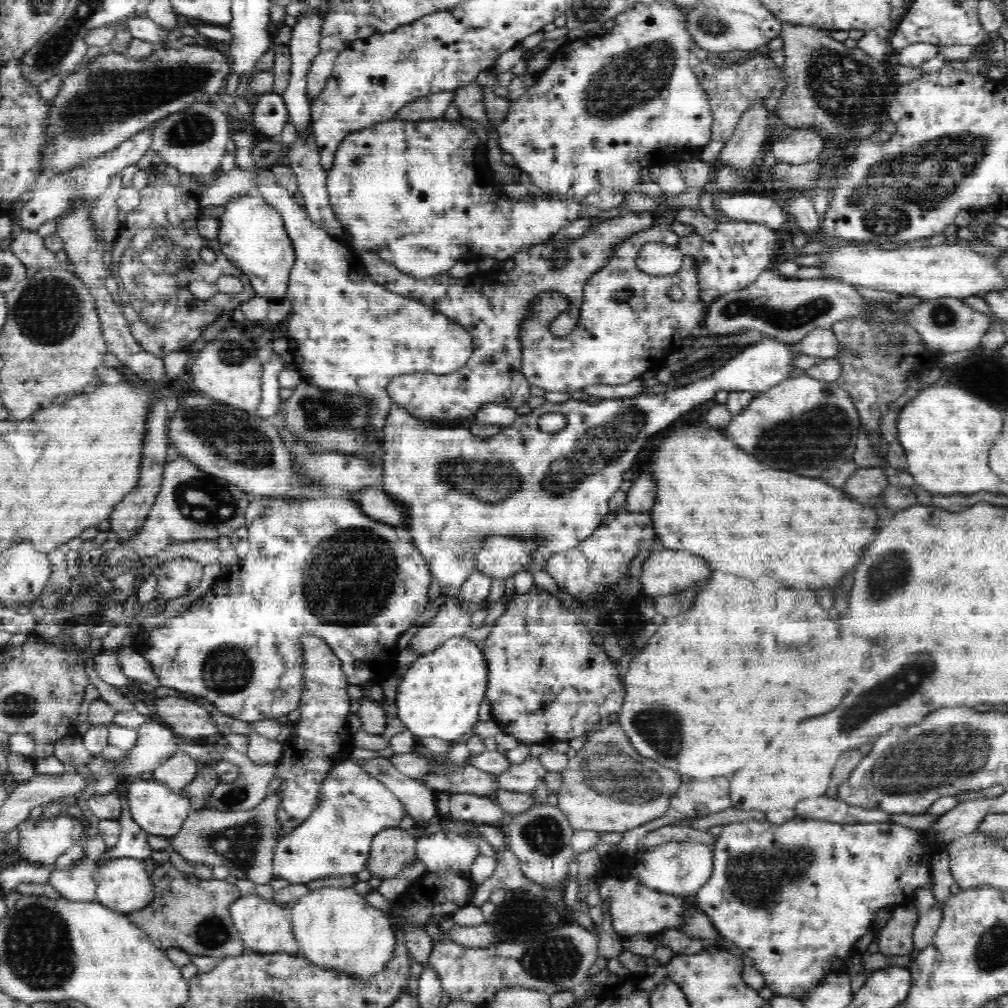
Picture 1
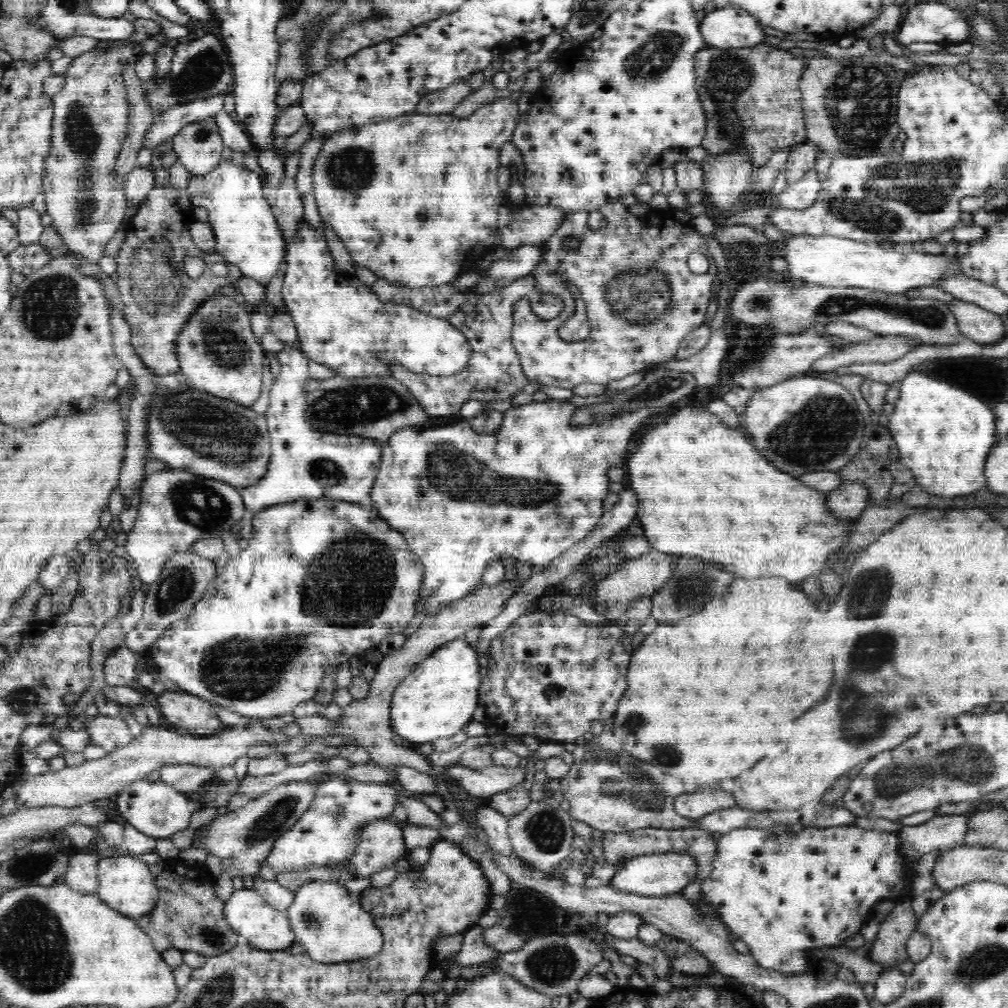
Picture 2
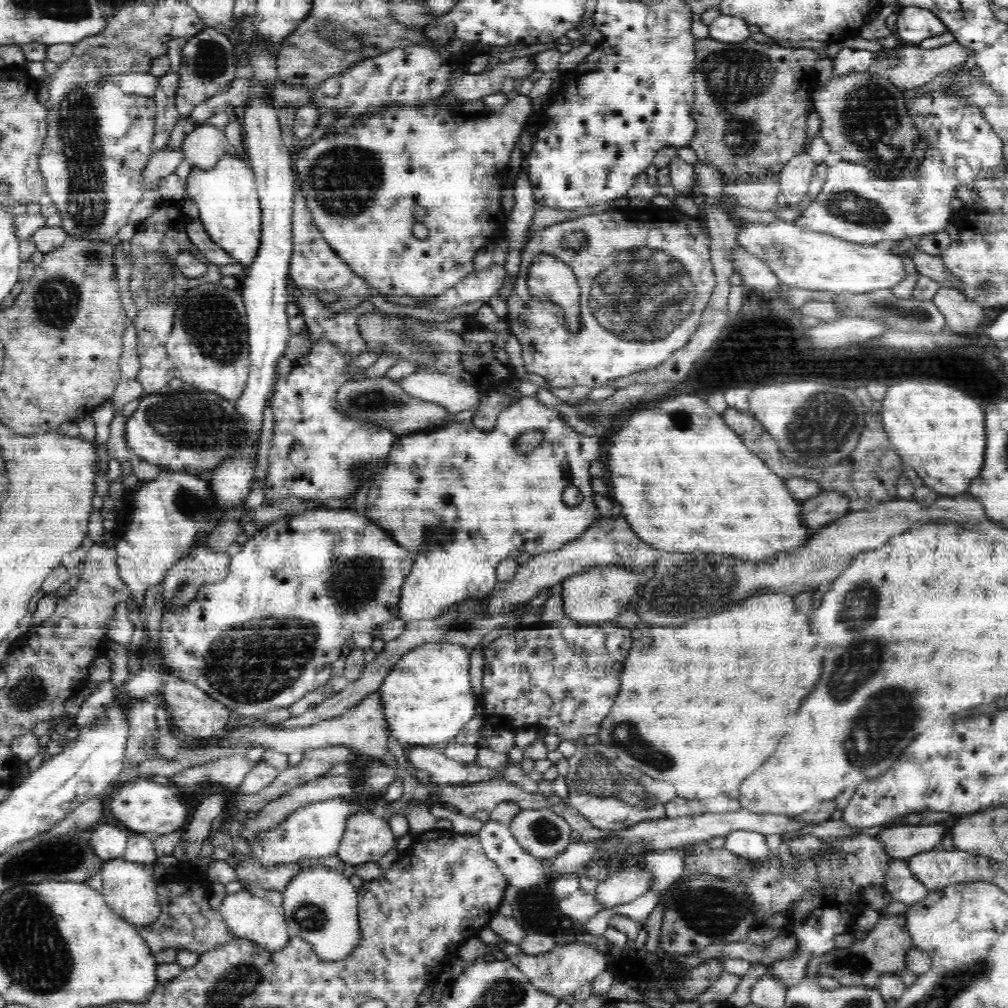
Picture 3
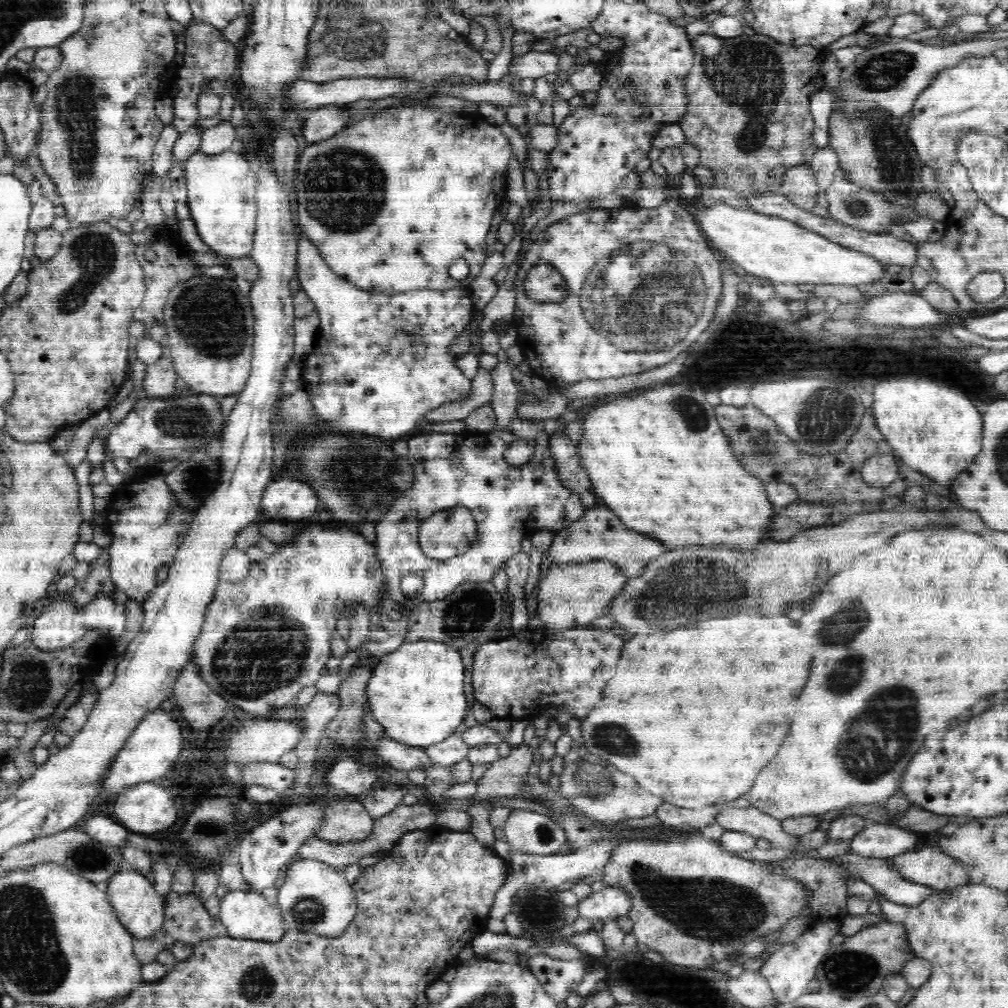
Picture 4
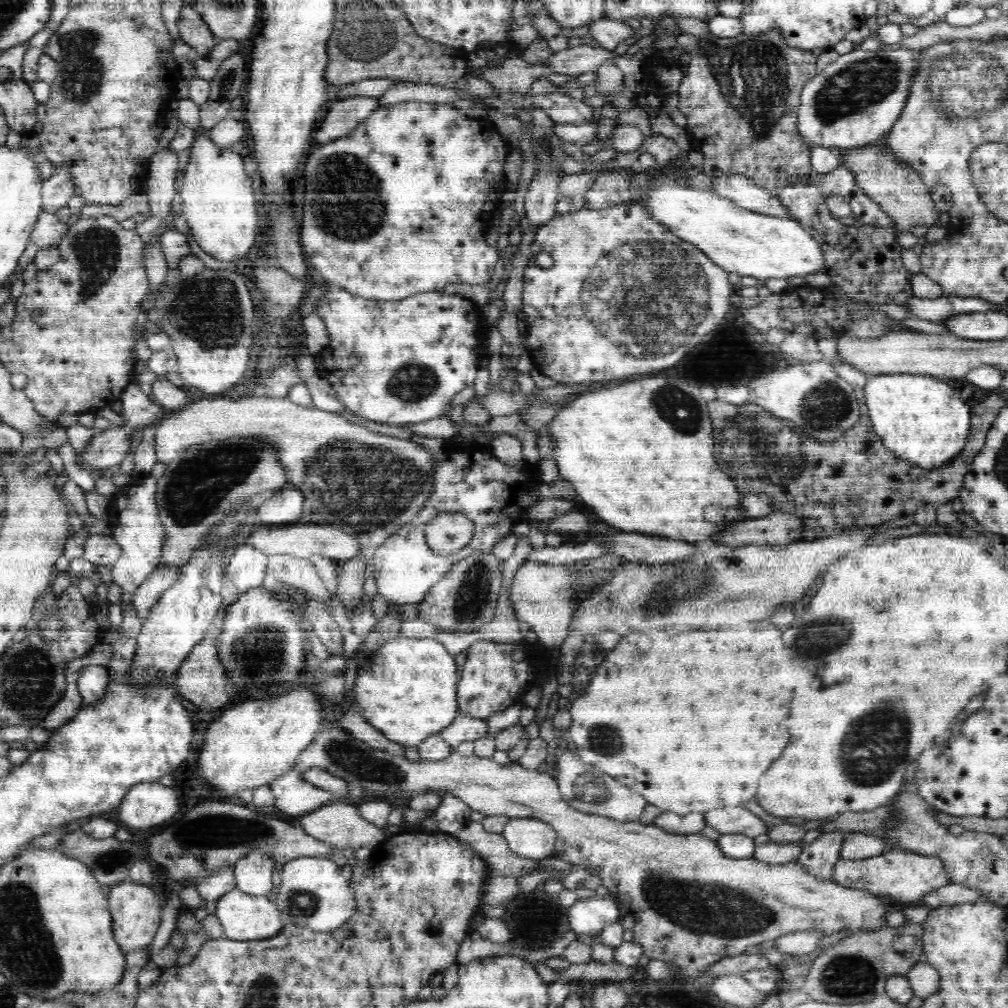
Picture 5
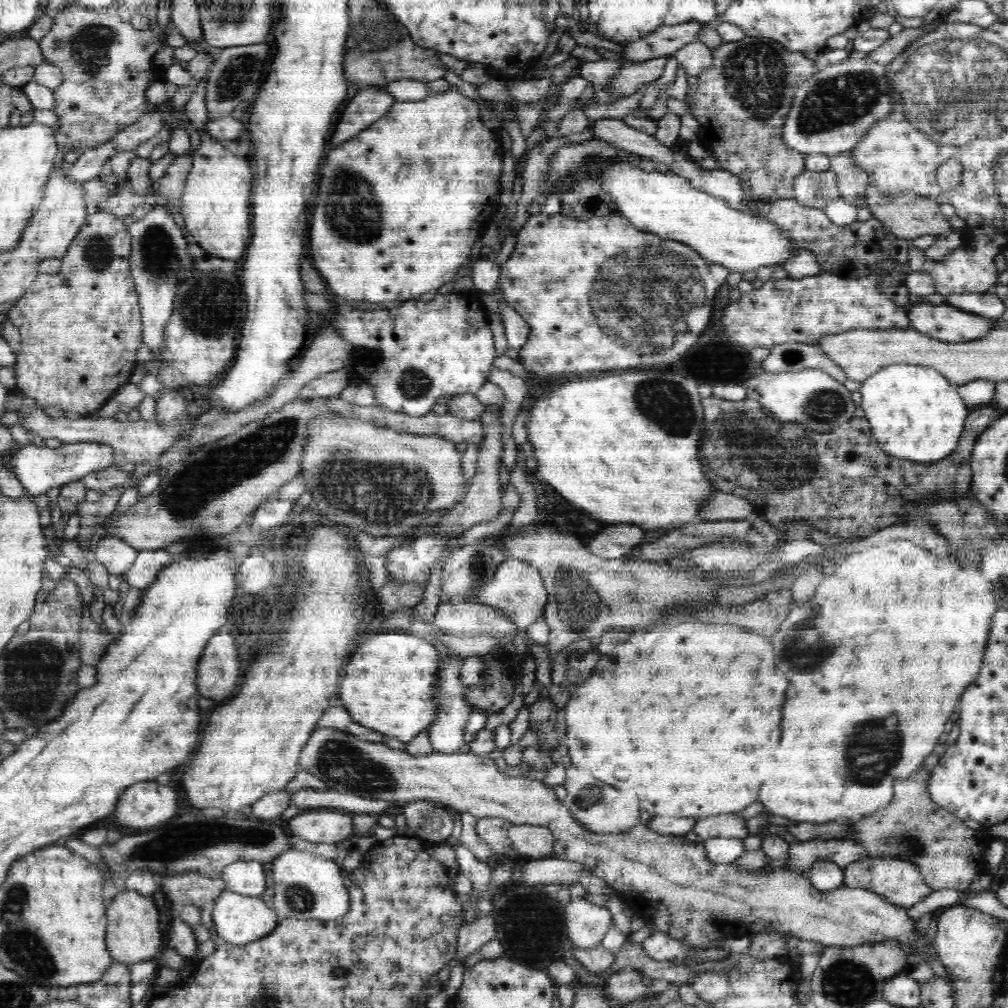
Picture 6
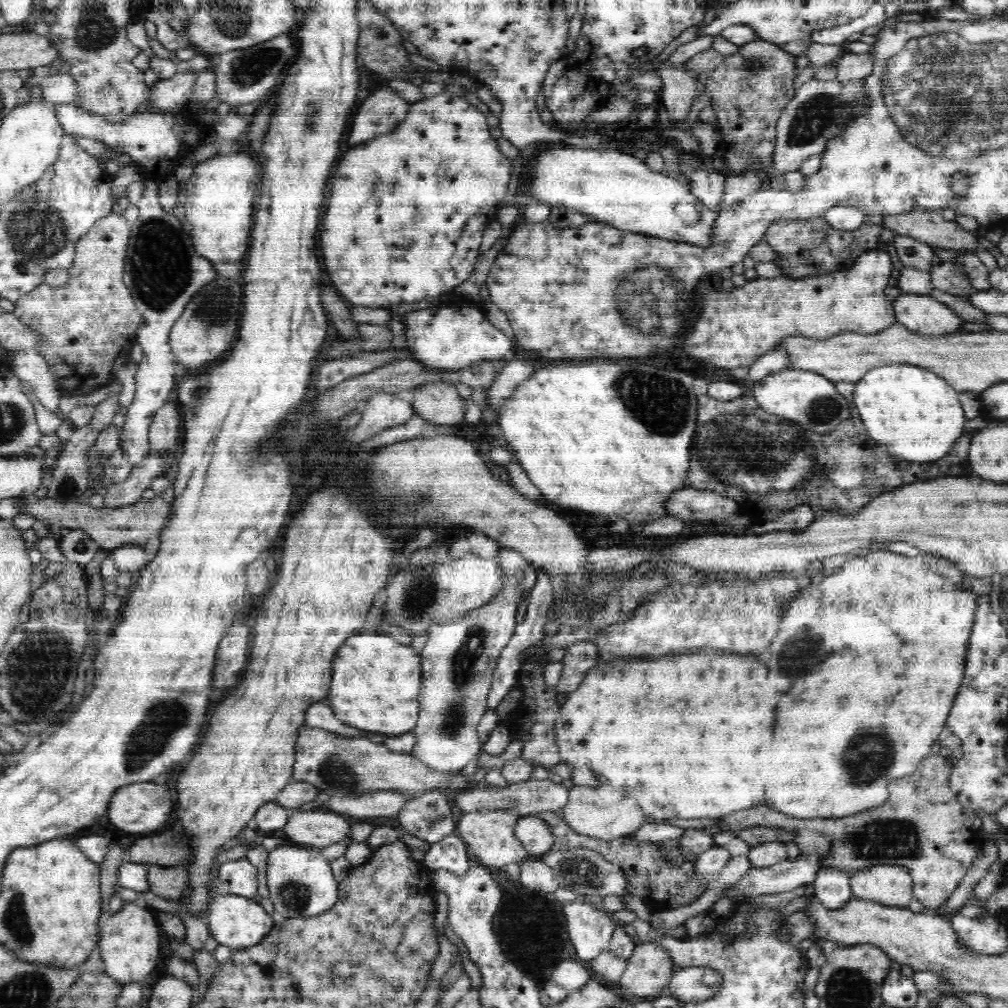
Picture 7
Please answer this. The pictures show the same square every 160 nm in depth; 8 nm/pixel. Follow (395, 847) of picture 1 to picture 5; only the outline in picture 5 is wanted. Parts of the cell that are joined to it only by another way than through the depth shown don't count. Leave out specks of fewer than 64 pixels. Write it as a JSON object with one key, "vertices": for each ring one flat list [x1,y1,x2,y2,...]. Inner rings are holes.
{"vertices":[[340,801,326,803,324,806,316,808,316,810,301,815,297,825,304,829,306,834,322,842,327,842,336,849,354,848,356,850,362,847,371,849,386,837,381,828,362,818,355,805]]}

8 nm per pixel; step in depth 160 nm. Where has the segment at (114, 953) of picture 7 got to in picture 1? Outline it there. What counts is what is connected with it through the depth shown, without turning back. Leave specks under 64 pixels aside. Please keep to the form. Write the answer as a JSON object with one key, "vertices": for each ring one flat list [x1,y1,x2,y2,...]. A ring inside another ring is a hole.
{"vertices":[[113,858,105,862,100,866,97,875,94,876,97,886,95,900,110,910,125,914,146,908,154,900,154,885,152,884,150,875,145,870,143,862,143,860,137,858]]}

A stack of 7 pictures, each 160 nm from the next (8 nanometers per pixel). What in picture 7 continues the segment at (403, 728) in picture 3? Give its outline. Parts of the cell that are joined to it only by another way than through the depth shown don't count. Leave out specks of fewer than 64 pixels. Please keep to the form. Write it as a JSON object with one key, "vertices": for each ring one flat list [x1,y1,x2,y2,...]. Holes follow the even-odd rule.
{"vertices":[[370,630,362,634,355,634,341,648,338,662,338,670,333,670,334,690,330,690,330,706,336,712,338,720,344,720,344,724,356,726,360,730,383,733,387,735,401,735,410,733,417,727,418,700,420,692,420,656,410,646,402,646,396,640,392,640,387,633]]}

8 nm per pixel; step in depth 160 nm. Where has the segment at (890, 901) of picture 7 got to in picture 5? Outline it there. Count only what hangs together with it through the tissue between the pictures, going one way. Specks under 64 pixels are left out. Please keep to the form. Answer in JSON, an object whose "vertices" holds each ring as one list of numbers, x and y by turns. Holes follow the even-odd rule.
{"vertices":[[890,848,890,850,884,851,884,854,874,858,840,859,834,865,831,880,836,885,847,889,858,889,883,899,889,899,891,902,919,904,922,896,926,896,926,894,930,894,930,892,952,882,952,877,944,865,937,856,899,852]]}

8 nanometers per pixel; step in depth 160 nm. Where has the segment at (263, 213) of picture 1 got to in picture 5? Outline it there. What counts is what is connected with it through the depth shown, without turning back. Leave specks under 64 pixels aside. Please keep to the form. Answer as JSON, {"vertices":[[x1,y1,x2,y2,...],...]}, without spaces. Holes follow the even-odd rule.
{"vertices":[[190,99,178,100,179,121,192,129,194,144,188,165,183,171,182,215,188,221,190,234,208,255,231,262,250,252,258,236,258,210,252,180,244,170,243,156,227,148,216,147,207,134,199,132,200,106]]}

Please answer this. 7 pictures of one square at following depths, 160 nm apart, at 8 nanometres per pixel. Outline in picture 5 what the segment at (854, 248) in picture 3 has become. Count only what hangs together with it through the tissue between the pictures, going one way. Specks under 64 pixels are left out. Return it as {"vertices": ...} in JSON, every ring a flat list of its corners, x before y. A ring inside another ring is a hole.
{"vertices":[[678,182,652,187,637,202,649,207,654,217,666,223,679,238,692,243,726,272,766,280,809,276,826,270,826,255,817,240,792,218,763,215,736,206,714,191,701,191]]}

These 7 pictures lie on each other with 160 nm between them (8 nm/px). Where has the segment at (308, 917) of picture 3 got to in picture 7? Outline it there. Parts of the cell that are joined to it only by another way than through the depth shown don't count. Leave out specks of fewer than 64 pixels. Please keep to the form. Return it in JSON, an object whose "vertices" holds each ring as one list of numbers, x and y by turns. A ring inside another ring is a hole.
{"vertices":[[298,844,278,845,269,852,266,868,267,886,278,919,318,917,337,904,339,882,334,879,330,861,314,848,298,848]]}

